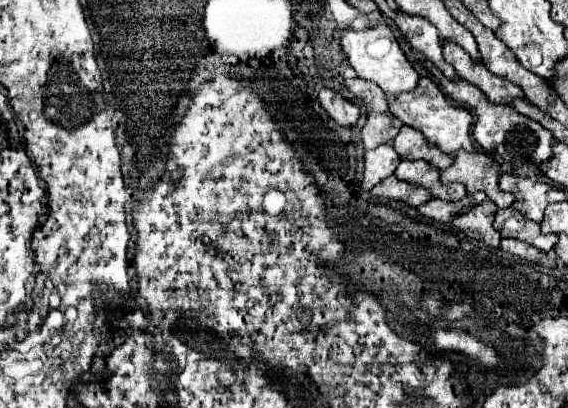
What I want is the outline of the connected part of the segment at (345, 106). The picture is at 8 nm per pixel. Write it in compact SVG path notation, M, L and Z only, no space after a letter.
M324 88L320 90L318 94L318 100L322 104L322 108L328 112L328 116L338 122L340 126L354 126L360 118L360 106L346 100L342 94L330 90L330 88Z

